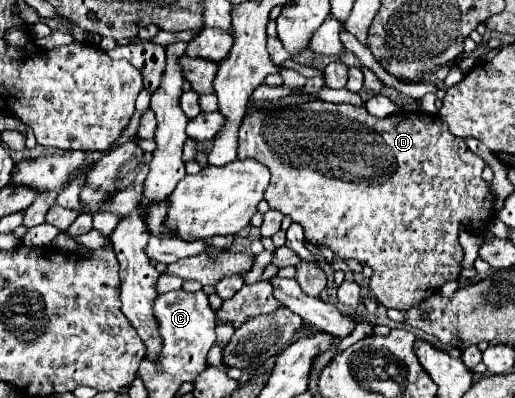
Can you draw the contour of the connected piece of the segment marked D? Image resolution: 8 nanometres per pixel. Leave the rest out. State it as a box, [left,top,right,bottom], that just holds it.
[239,101,495,309]

